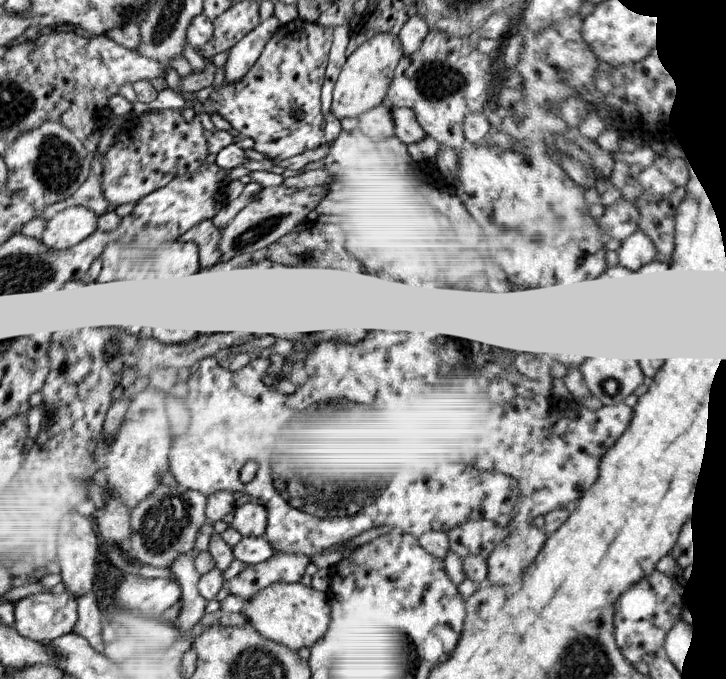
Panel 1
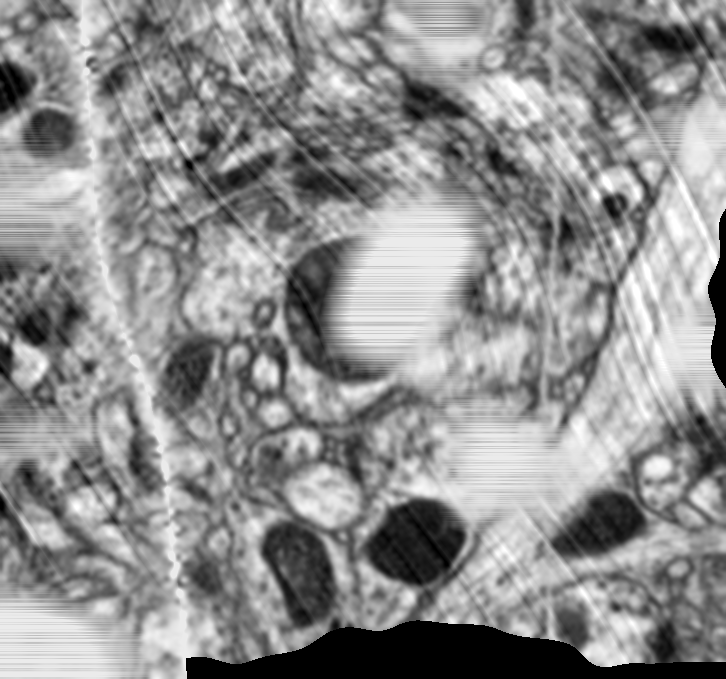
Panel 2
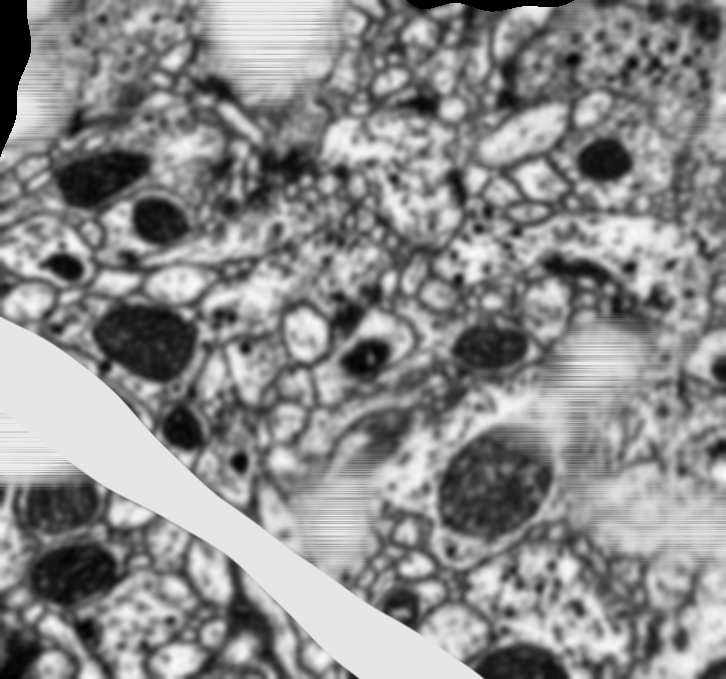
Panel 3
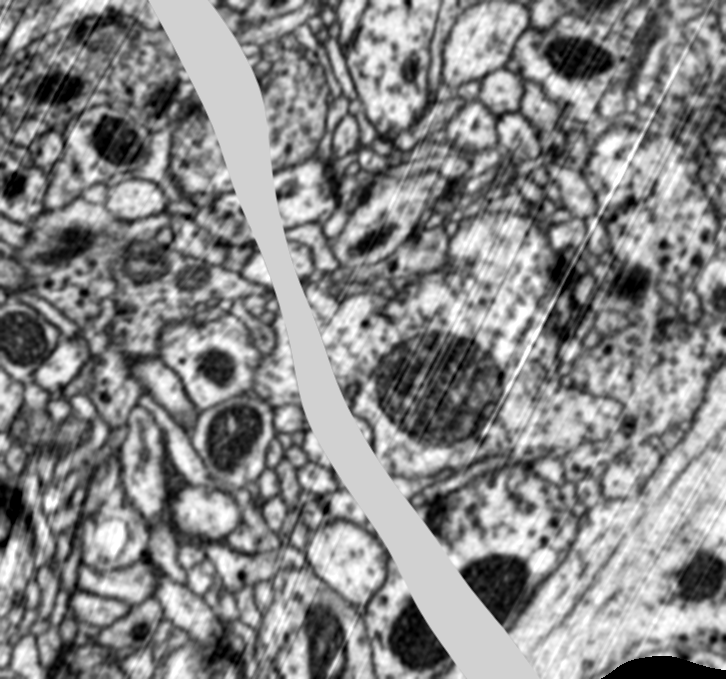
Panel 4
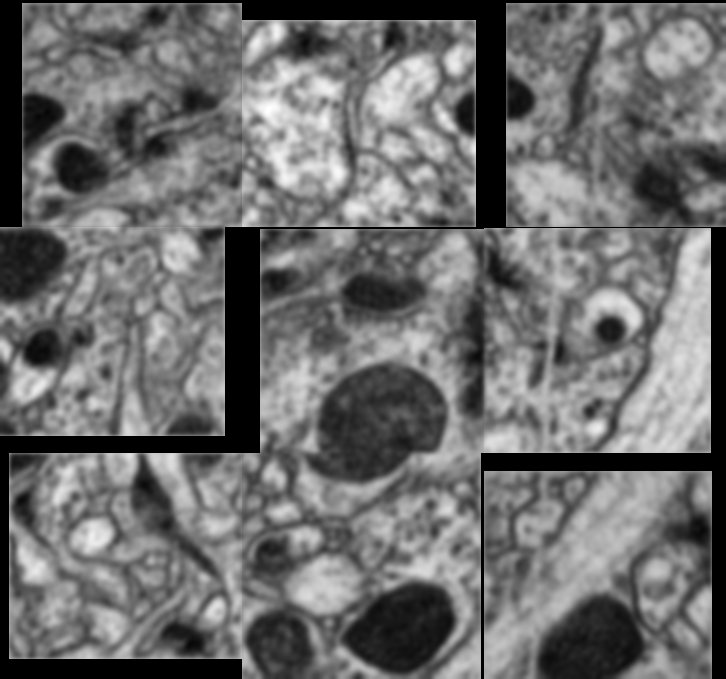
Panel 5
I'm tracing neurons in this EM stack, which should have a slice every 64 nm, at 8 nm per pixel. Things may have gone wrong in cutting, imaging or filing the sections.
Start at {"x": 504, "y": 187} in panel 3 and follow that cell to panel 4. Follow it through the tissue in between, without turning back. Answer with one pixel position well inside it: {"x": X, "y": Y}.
{"x": 502, "y": 92}

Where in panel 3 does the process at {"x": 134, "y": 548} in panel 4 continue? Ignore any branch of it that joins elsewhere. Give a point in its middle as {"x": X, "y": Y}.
{"x": 180, "y": 660}

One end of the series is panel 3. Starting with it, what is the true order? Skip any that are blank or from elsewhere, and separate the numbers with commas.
3, 5, 2, 1, 4

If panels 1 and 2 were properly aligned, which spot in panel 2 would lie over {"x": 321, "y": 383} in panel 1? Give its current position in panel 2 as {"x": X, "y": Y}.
{"x": 333, "y": 226}

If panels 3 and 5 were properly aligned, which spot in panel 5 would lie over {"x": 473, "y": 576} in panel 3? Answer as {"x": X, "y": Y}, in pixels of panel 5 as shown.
{"x": 351, "y": 522}

